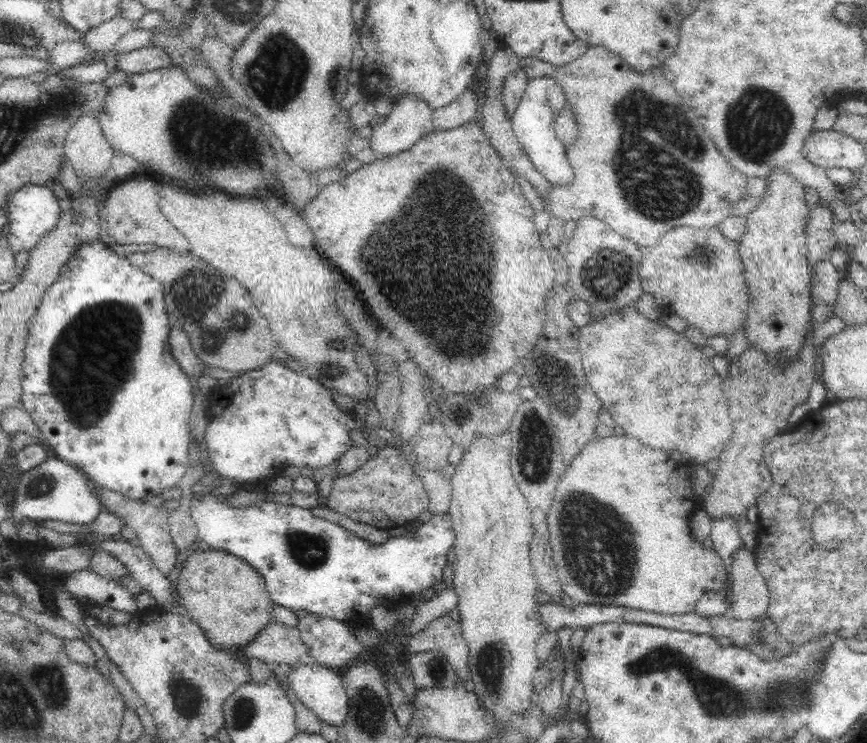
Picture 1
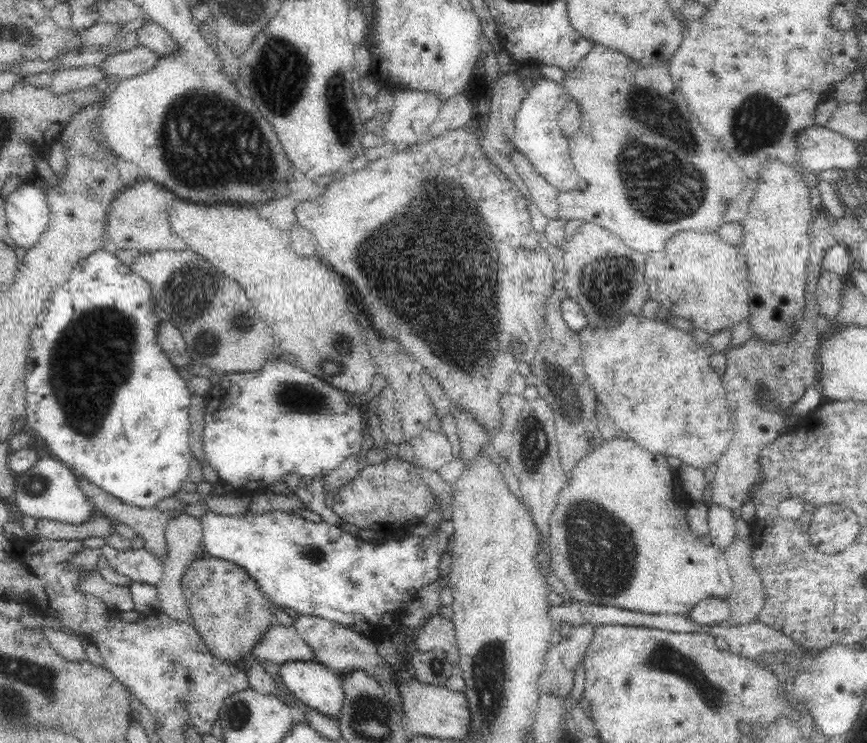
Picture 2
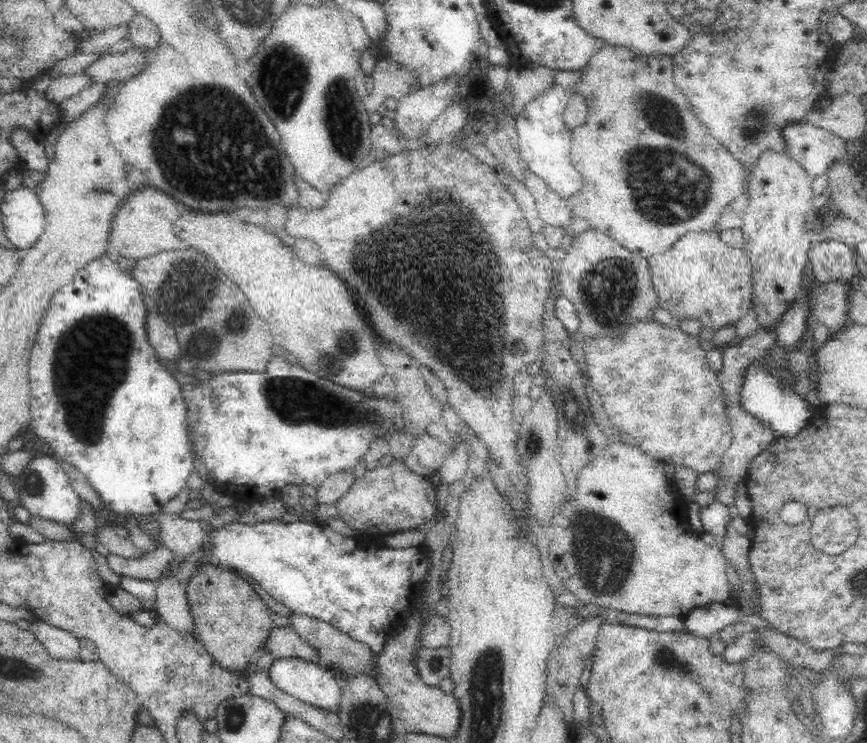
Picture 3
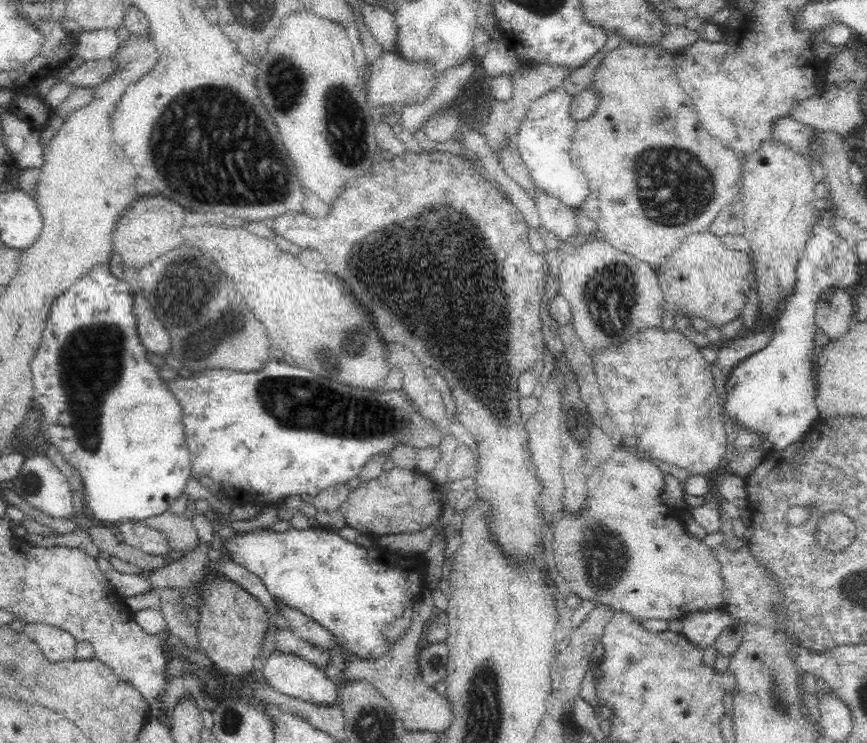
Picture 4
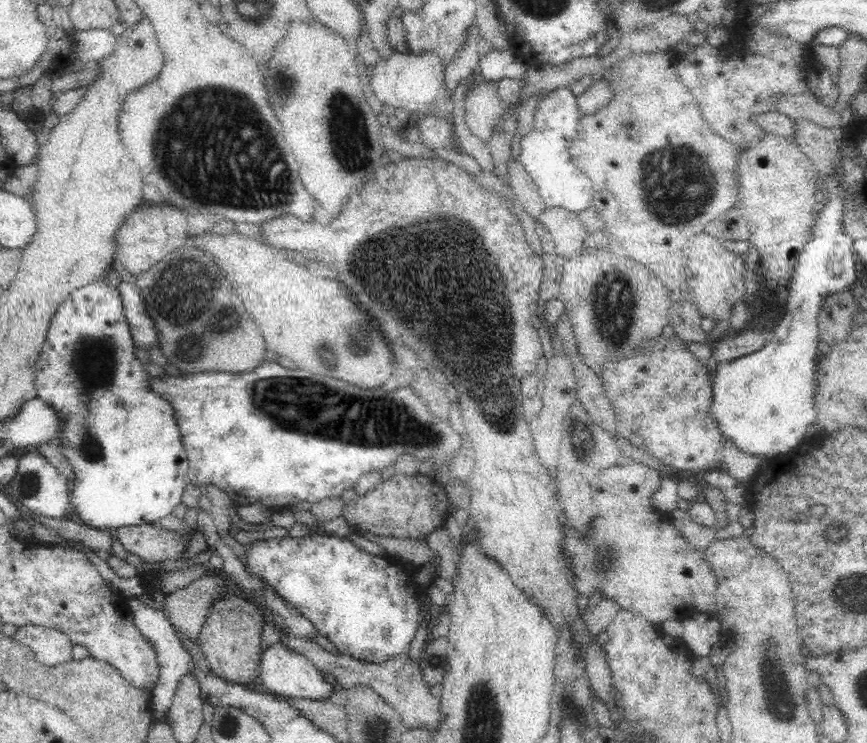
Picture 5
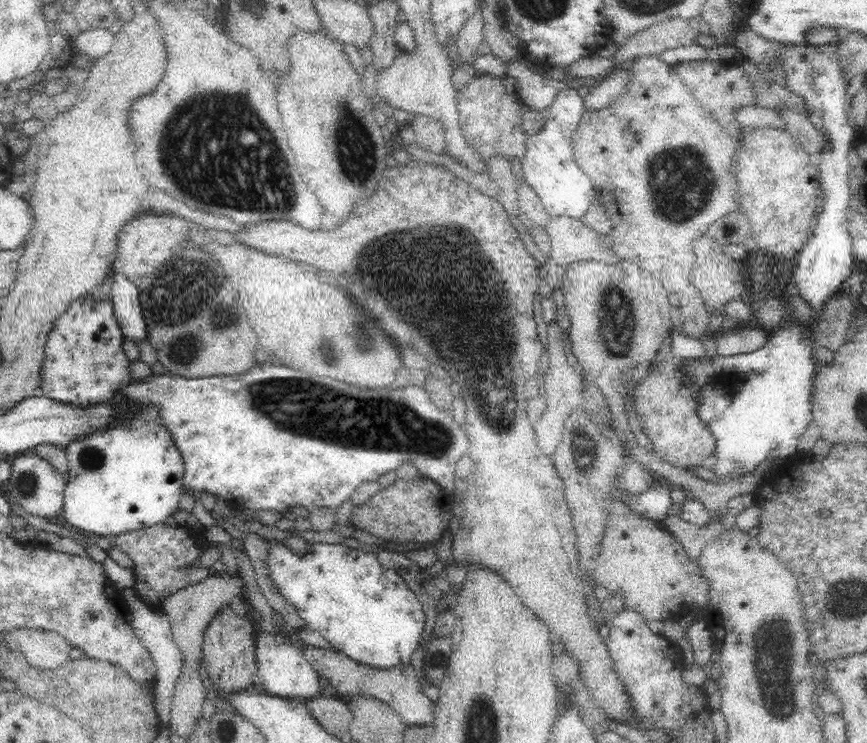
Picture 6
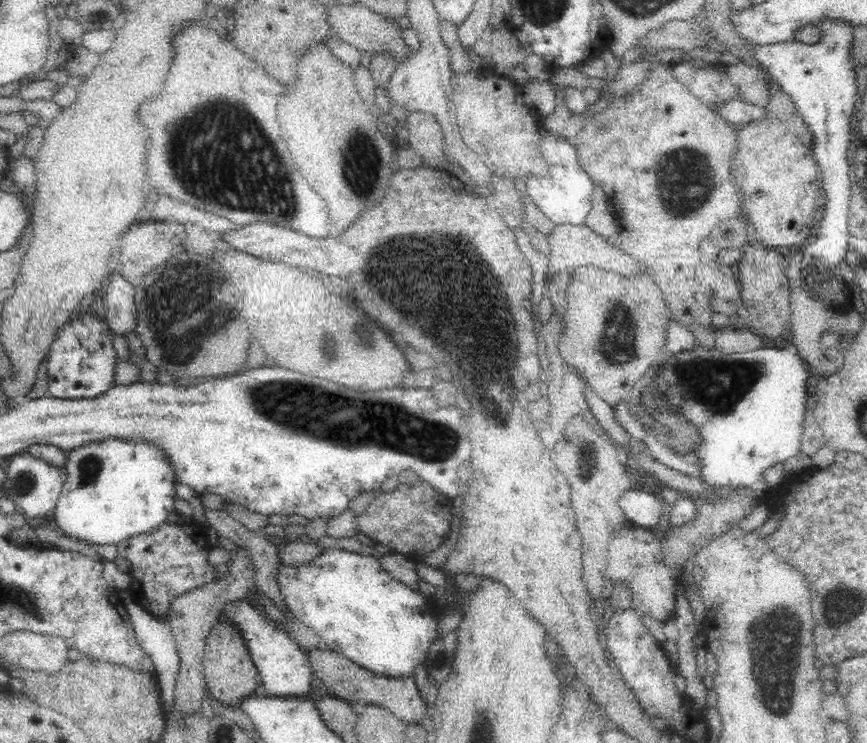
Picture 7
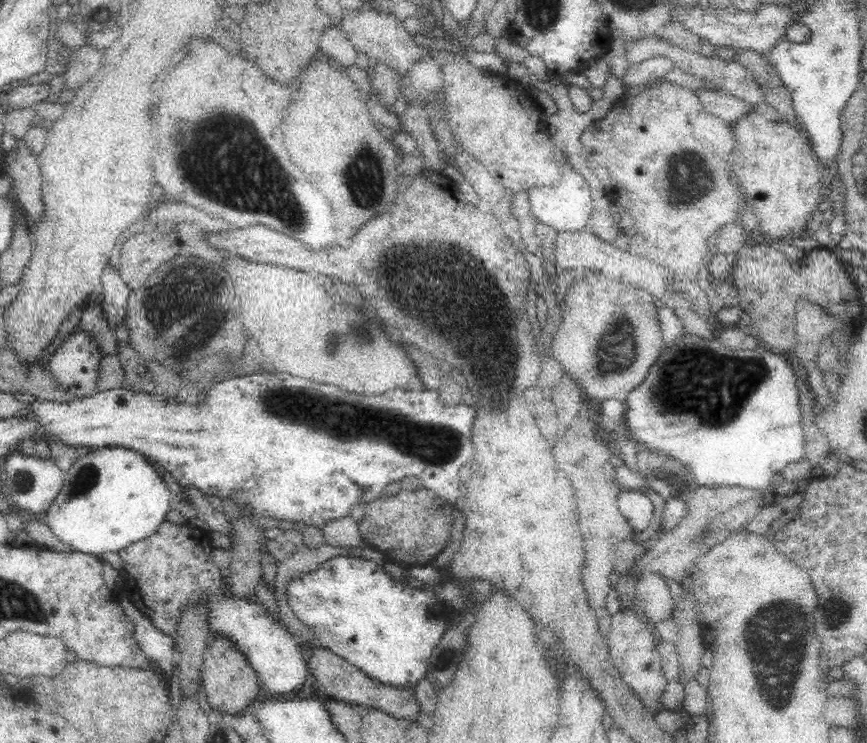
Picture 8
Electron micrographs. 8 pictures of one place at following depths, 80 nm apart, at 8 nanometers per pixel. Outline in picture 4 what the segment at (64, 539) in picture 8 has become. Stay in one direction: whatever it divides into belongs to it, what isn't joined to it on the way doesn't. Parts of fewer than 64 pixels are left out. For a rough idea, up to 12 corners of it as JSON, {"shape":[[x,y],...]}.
{"shape":[[110,264],[53,303],[41,434],[115,529],[191,477],[182,409]]}

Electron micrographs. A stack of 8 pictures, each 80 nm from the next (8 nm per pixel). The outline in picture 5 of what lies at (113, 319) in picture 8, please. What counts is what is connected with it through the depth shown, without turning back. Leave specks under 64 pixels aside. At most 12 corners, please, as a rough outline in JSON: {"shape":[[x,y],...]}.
{"shape":[[116,286],[135,346],[158,347],[158,331],[146,312],[141,291]]}

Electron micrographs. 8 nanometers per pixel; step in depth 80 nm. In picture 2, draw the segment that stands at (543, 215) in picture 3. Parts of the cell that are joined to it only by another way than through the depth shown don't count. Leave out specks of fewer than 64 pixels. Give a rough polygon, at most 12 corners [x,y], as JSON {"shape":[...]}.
{"shape":[[520,151],[514,164],[534,204],[548,218],[562,215],[558,190],[530,166]]}

